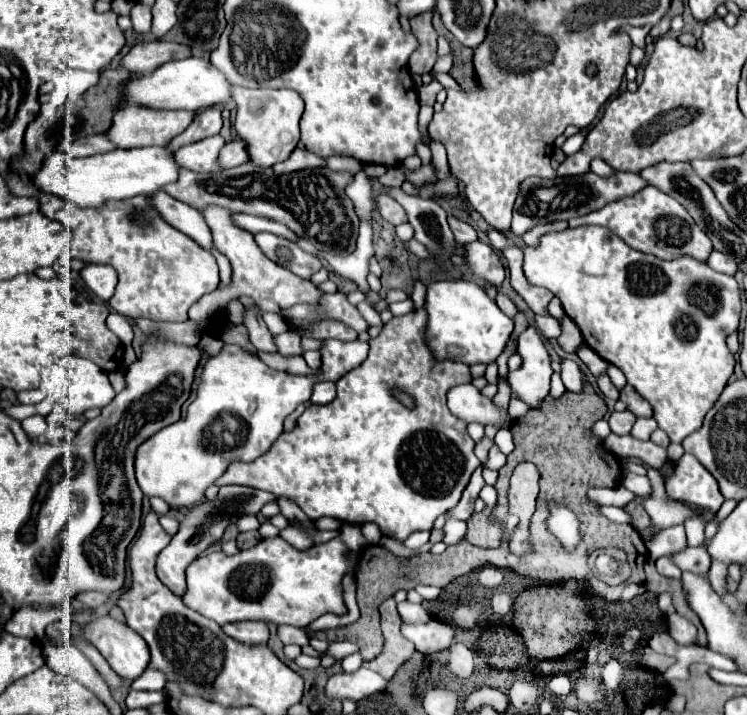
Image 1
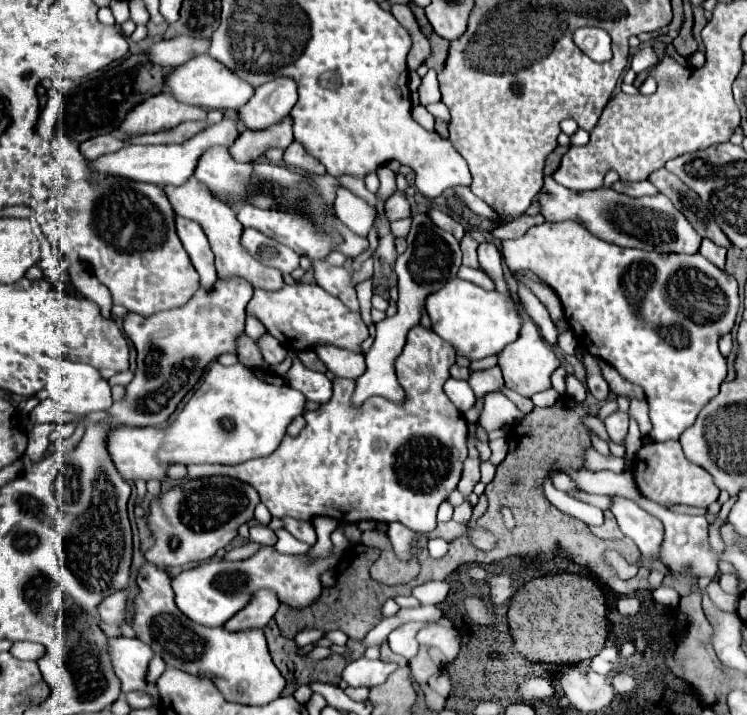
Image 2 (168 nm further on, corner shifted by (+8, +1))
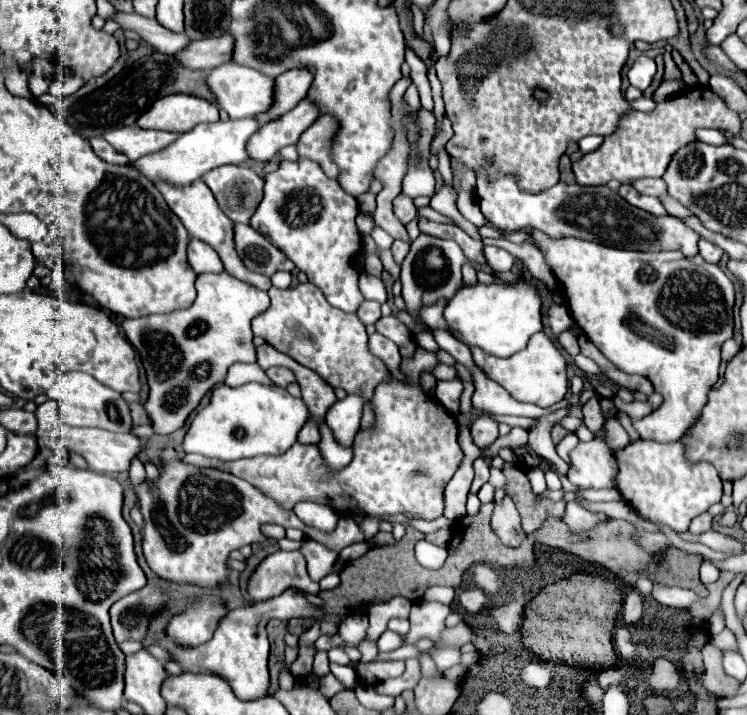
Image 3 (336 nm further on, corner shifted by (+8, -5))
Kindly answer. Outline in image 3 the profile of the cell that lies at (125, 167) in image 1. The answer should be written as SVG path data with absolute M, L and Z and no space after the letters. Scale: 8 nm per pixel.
M253 118L245 120L227 120L227 122L215 122L215 124L199 124L191 132L185 132L175 140L169 148L143 156L141 160L131 162L129 166L137 172L145 174L151 182L169 182L173 186L189 186L191 182L199 180L209 170L223 166L223 164L241 164L247 160L245 154L245 142L247 138L259 128L259 124Z

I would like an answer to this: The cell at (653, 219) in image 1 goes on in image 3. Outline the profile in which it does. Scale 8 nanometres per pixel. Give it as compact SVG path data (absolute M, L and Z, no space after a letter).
M481 172L477 176L475 198L483 216L503 232L515 230L541 230L551 238L575 236L597 244L607 244L623 250L679 250L683 256L697 256L699 234L691 230L683 220L673 216L653 216L639 210L607 186L577 186L577 184L555 184L539 194L519 194L513 176L505 176L497 182L489 182Z

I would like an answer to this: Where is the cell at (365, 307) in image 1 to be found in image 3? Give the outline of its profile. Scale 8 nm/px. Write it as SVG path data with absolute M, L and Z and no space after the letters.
M283 160L279 170L265 176L265 196L249 224L285 252L307 274L309 282L321 288L331 306L343 312L357 312L363 302L357 286L359 272L351 266L361 252L361 234L355 226L357 214L357 200L337 180L327 178L317 164L311 160Z

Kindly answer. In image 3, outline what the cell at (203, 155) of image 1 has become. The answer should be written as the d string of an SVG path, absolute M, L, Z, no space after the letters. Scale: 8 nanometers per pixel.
M227 164L215 168L203 176L203 182L211 188L221 210L233 222L247 224L263 198L265 180L247 166Z

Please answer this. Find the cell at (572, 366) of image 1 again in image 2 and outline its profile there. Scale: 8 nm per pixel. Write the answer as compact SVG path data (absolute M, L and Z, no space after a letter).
M567 376L567 394L571 396L571 398L575 398L577 402L585 402L585 398L587 398L587 388L575 378L575 376Z

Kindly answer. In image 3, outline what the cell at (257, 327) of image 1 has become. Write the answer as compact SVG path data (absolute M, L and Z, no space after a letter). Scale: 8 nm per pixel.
M279 366L269 368L269 370L267 370L267 376L269 376L277 386L281 386L281 388L285 388L289 382L295 382L295 376L293 376L293 372L291 372L289 368L279 368Z

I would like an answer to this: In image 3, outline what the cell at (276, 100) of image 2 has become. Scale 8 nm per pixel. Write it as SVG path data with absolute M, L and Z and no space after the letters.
M289 70L277 76L273 90L273 108L255 116L258 124L262 126L295 108L295 104L299 104L307 96L311 80L313 76L309 70Z

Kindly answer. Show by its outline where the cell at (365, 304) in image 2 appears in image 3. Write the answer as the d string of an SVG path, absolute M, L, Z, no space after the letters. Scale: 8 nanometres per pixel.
M363 300L359 310L357 310L357 316L361 318L361 322L367 326L367 324L375 324L375 320L381 316L381 310L379 310L379 302L373 302L373 300Z

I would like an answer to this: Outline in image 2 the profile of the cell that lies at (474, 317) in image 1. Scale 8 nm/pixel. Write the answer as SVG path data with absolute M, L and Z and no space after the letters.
M461 278L447 282L441 290L427 298L427 314L431 318L433 332L451 342L457 354L467 356L469 360L499 354L507 344L515 342L523 324L519 312L521 306L509 292L503 294L497 290L485 290Z

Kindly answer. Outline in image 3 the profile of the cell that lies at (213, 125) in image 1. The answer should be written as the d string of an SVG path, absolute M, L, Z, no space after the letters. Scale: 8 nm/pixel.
M129 126L129 128L117 128L113 132L105 134L105 140L117 150L123 152L131 162L151 154L159 152L165 146L173 144L179 134L175 132L161 132L161 130L143 130L139 126Z

